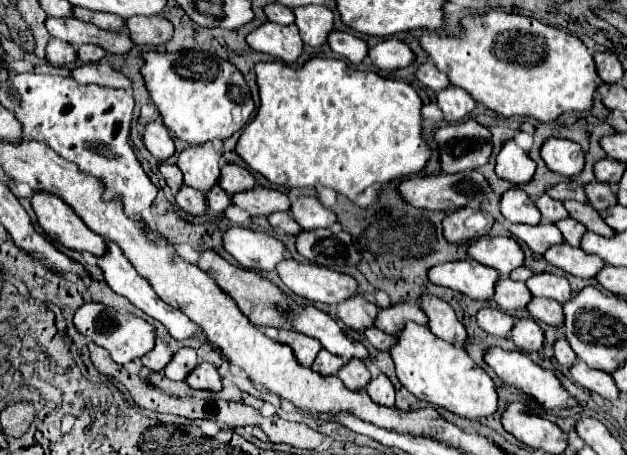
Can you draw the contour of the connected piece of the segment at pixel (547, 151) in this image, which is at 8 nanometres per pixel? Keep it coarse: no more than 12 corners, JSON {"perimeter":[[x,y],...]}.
{"perimeter":[[549,137],[541,157],[551,171],[579,175],[585,165],[575,141]]}

